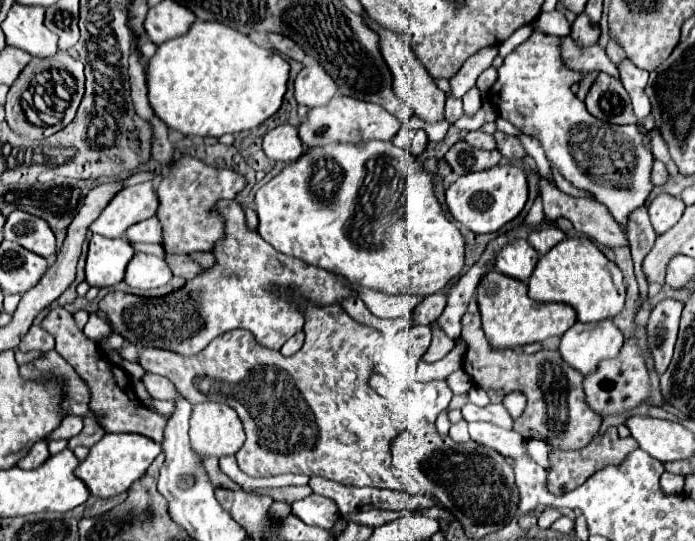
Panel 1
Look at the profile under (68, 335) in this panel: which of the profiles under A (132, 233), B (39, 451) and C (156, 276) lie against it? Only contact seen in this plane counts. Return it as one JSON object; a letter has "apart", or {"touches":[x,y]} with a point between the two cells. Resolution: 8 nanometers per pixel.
{"A":"apart","B":"apart","C":"apart"}

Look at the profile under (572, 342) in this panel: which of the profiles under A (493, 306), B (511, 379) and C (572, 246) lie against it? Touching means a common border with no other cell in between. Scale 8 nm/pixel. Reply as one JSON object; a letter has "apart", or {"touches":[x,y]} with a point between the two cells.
{"A":{"touches":[567,330]},"B":{"touches":[568,364]},"C":{"touches":[593,322]}}

